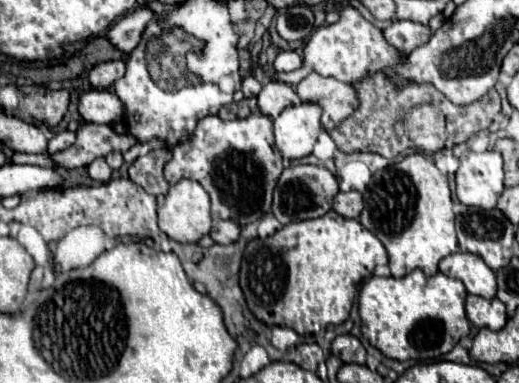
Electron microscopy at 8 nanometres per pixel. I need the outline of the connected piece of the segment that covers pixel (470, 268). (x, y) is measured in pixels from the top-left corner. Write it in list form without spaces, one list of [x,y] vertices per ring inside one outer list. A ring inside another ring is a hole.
[[[460,251],[452,253],[440,261],[440,271],[448,277],[460,279],[472,295],[484,299],[496,297],[496,273],[478,255]]]

